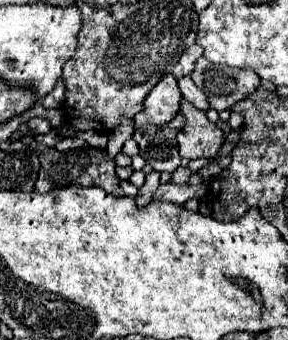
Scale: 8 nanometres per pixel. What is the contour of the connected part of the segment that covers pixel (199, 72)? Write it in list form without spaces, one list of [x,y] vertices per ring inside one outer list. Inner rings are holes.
[[[205,58],[197,60],[191,80],[207,94],[209,104],[217,112],[231,110],[239,100],[253,94],[261,82],[253,70],[235,70],[207,62]]]

